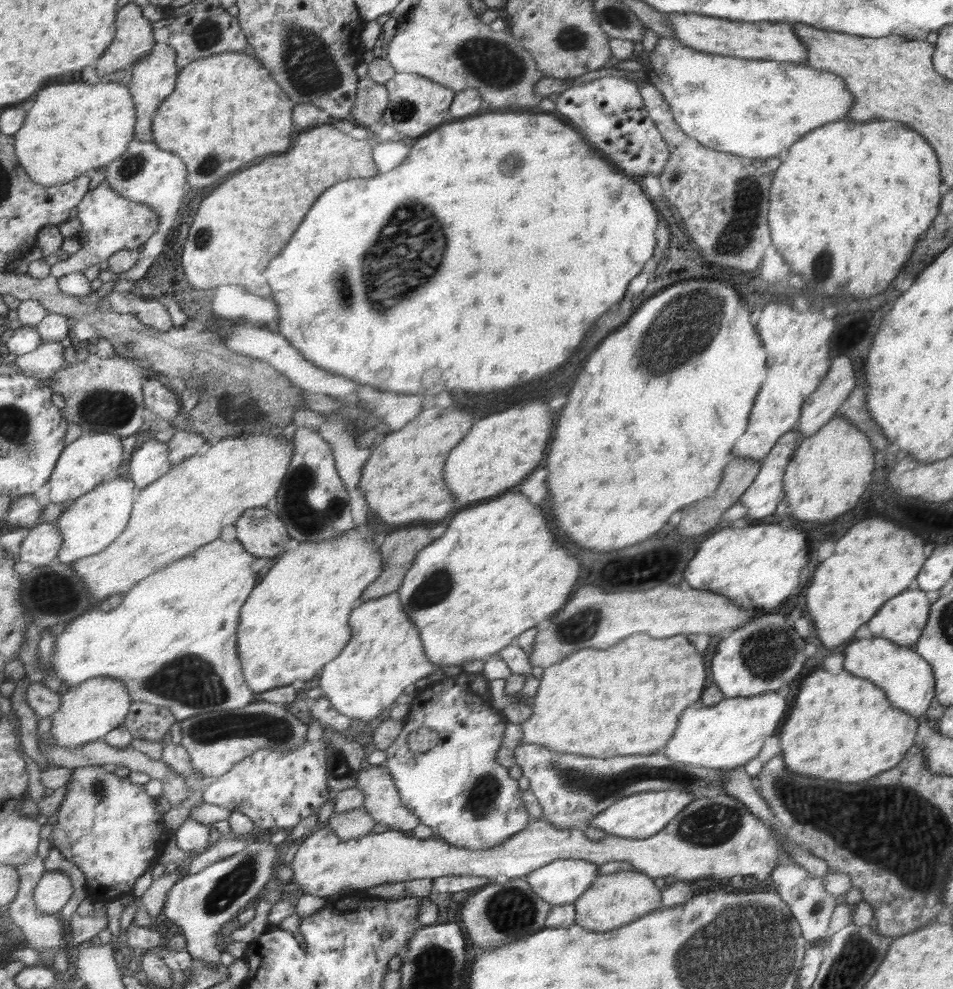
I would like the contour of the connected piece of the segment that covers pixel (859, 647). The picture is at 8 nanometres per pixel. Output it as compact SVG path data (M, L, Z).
M882 637L853 639L844 650L844 670L858 674L881 687L889 701L913 717L924 716L934 698L934 670L931 664L910 648Z

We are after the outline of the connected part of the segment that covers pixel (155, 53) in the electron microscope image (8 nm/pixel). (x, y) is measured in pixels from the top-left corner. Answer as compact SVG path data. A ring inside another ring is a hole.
M160 43L149 55L141 58L135 67L133 81L129 84L137 102L137 136L143 140L154 134L153 122L166 99L177 89L181 68L178 66L178 51L170 43Z

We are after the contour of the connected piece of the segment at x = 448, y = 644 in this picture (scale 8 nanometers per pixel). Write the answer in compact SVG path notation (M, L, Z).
M520 490L500 494L498 498L458 512L446 534L442 538L434 536L433 542L434 546L430 544L417 554L396 592L403 609L419 628L426 656L433 665L443 666L449 672L460 669L468 660L486 659L497 654L524 630L548 620L548 616L566 604L580 574L580 562L558 544L544 512L530 504Z

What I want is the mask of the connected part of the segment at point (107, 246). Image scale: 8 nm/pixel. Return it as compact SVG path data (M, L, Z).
M105 181L90 191L77 208L83 225L83 230L78 234L82 248L66 261L60 260L52 266L50 274L59 279L73 272L86 270L104 260L109 261L116 253L123 250L140 248L161 228L161 216L151 206L122 196Z

